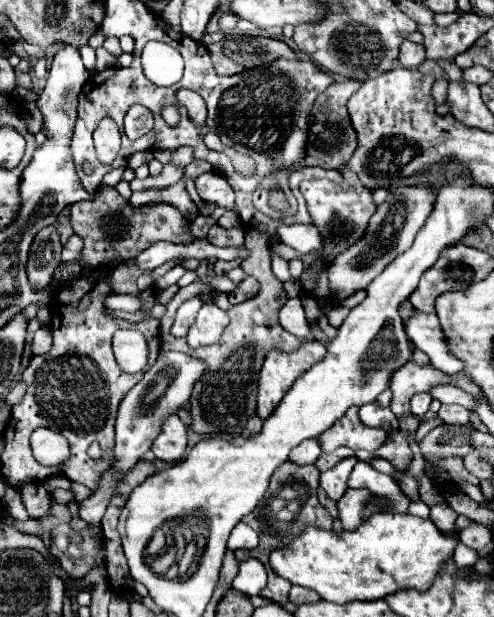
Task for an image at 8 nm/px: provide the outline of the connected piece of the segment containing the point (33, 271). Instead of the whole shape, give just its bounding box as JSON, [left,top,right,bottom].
[28,227,60,289]

